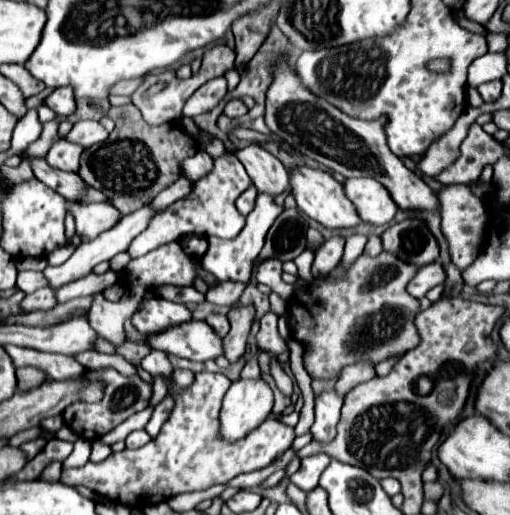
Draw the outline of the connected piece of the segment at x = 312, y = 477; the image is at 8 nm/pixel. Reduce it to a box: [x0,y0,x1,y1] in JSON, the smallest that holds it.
[290,453,330,491]

